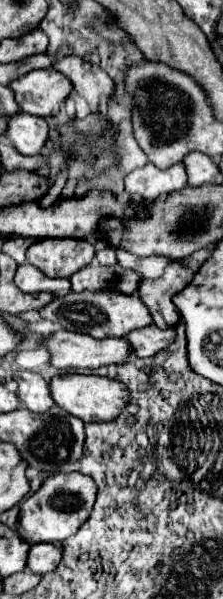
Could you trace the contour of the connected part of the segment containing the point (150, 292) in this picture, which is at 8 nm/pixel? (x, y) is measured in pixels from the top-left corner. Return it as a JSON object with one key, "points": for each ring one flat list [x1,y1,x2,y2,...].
{"points":[[169,263,165,273,159,279,143,279,139,287,139,295,143,303,149,307,153,323,159,329,169,329,179,323,179,311,175,309,171,297,187,287,193,279,193,271,185,269,181,263]]}

